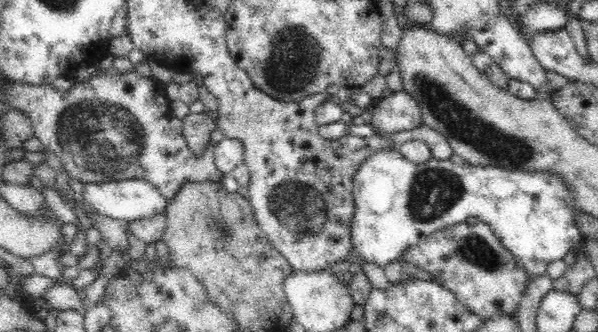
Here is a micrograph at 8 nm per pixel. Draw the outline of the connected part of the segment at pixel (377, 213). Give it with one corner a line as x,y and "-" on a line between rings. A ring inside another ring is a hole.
397,145
378,148
357,168
353,176
354,214
350,227
350,257
357,264
361,261
388,266
404,255
405,251
428,238
435,231
444,230
468,217
477,217
492,227
501,244
517,256
528,270
529,282
546,272
546,267
555,260
563,260
569,249
579,247
582,233
574,223
581,209
570,197
570,190
561,177
550,173
530,173
504,167
457,164
450,159
435,158
416,164
409,162

